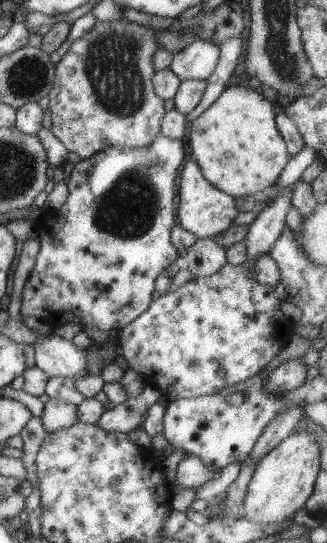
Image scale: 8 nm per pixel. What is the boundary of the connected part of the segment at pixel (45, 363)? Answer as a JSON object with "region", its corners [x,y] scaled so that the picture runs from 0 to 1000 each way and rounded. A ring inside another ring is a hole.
{"region":[[[159,613],[101,635],[107,674],[150,696],[162,692],[260,698],[260,639],[235,628],[199,628]]]}

